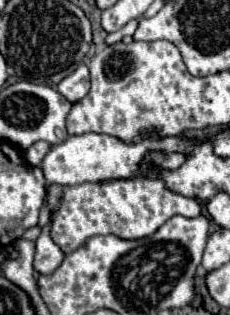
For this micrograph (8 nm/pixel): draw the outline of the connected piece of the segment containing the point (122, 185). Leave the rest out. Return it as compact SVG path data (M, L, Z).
M157 178L111 180L79 186L47 186L47 206L51 222L51 238L65 252L75 252L87 238L97 234L115 234L123 240L139 240L155 234L163 222L173 216L199 216L199 202L169 192Z

